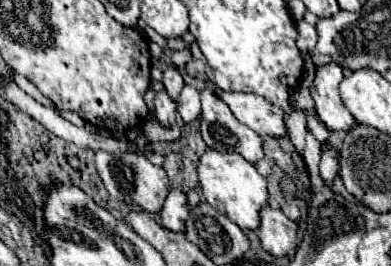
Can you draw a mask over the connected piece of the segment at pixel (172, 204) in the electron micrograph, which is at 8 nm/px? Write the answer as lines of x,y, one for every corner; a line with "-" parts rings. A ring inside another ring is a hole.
171,190
165,204
163,204
163,208
161,208
161,224
167,230
183,232
187,214
189,214
187,196
181,190

